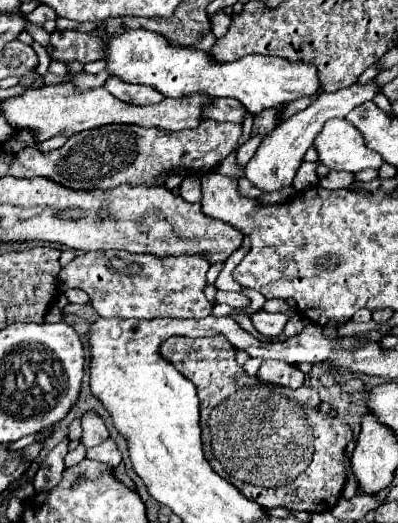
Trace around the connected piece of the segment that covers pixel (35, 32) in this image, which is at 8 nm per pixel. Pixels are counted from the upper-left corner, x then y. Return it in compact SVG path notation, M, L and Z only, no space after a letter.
M26 18L25 30L29 32L34 41L40 43L43 47L48 44L50 40L50 34L46 32L42 27L39 27L36 24L29 22Z

